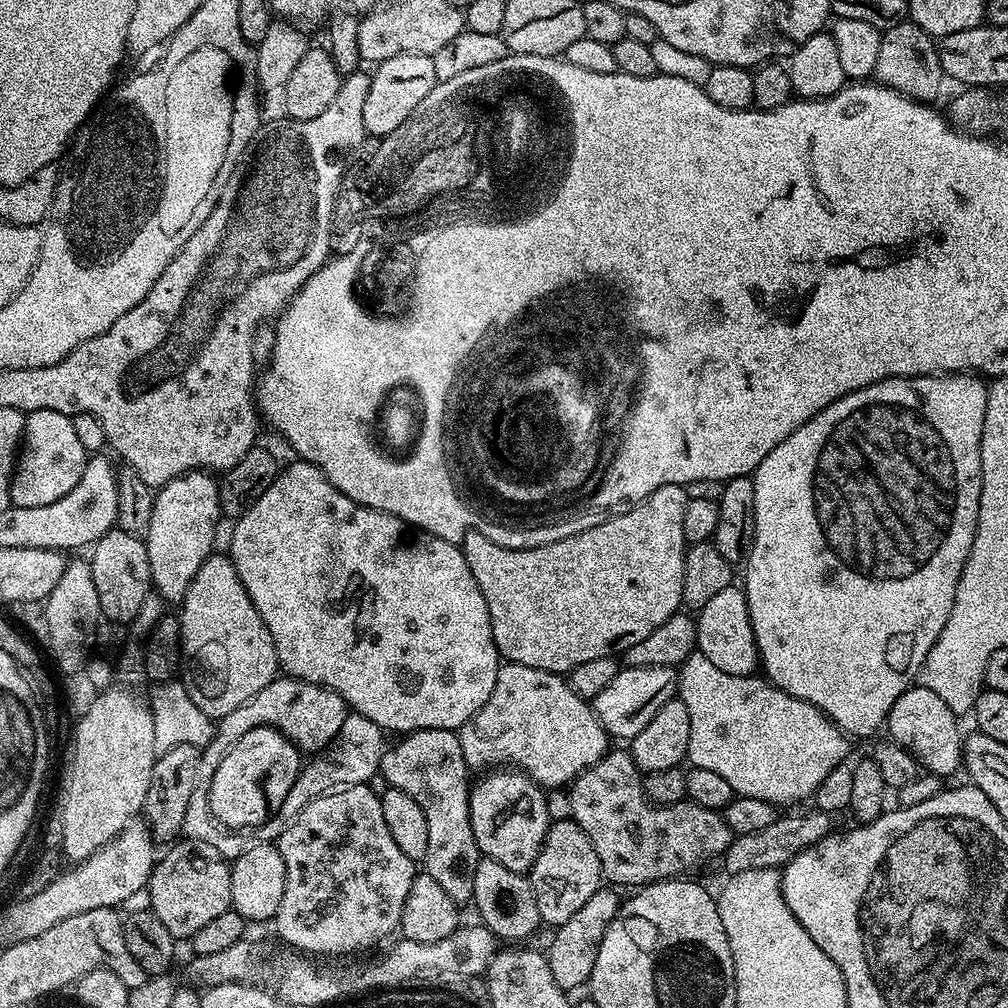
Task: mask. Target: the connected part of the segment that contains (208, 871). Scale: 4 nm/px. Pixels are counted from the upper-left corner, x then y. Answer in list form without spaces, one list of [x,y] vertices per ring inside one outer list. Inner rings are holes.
[[[173,843],[169,847],[173,848],[157,859],[148,879],[146,897],[152,903],[149,904],[150,911],[161,920],[162,926],[166,926],[177,941],[184,942],[198,934],[201,926],[208,925],[213,918],[218,918],[218,914],[226,914],[232,908],[232,869],[223,859],[199,856],[187,848],[187,843],[180,843]]]

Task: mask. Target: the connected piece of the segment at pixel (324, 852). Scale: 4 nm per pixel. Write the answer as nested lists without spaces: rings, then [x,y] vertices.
[[[352,784],[349,788],[338,788],[327,792],[324,796],[314,798],[303,810],[296,815],[282,830],[280,839],[275,841],[276,849],[282,854],[282,862],[286,862],[286,890],[282,894],[282,902],[278,902],[278,910],[274,917],[276,932],[292,948],[301,948],[301,953],[318,952],[319,957],[340,956],[343,952],[352,952],[358,948],[366,948],[378,940],[384,940],[391,932],[395,933],[400,926],[402,906],[406,902],[406,894],[410,894],[410,886],[418,875],[417,865],[398,848],[386,821],[382,816],[382,802],[367,784]]]

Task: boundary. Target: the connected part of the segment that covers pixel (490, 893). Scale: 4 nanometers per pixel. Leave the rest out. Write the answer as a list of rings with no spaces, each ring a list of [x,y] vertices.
[[[482,858],[478,862],[478,870],[474,870],[474,894],[471,903],[476,904],[476,908],[480,911],[479,919],[484,927],[489,928],[497,938],[501,938],[506,942],[522,942],[526,936],[532,935],[536,927],[541,927],[542,921],[538,914],[538,902],[534,902],[534,890],[532,889],[531,879],[523,872],[515,872],[514,870],[506,870],[506,866],[493,860]]]

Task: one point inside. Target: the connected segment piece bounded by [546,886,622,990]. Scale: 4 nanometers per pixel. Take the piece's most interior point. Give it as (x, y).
(574, 947)

